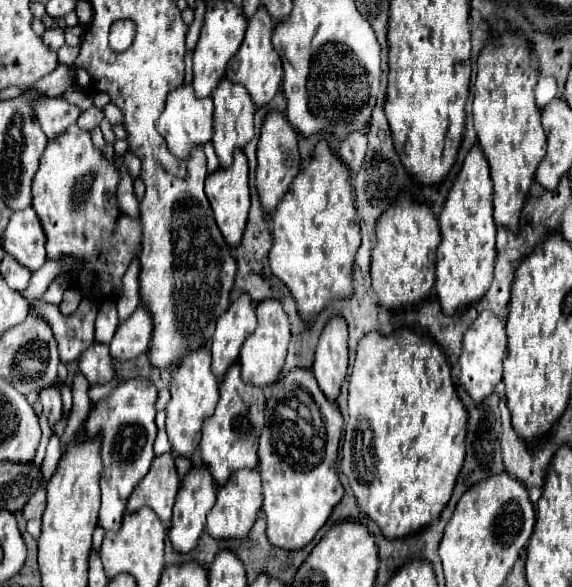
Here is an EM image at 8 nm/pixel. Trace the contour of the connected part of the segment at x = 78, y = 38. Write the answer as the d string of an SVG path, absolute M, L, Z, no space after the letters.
M76 26L76 28L66 28L66 44L70 46L78 46L82 42L82 34L84 34L84 26Z

